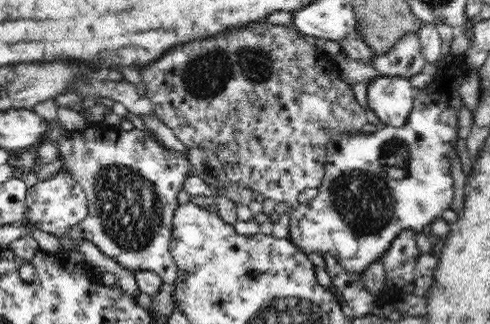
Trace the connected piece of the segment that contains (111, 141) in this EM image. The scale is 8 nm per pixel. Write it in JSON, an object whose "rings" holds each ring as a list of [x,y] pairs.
{"rings":[[[104,123],[92,125],[90,127],[86,127],[83,130],[78,130],[77,132],[69,132],[66,131],[64,136],[60,136],[57,139],[58,142],[58,150],[60,151],[59,157],[64,161],[64,167],[62,170],[66,170],[66,172],[70,173],[72,179],[80,185],[82,191],[85,193],[87,198],[87,215],[79,222],[74,224],[73,227],[69,228],[68,236],[74,241],[87,240],[100,249],[102,253],[106,256],[114,259],[120,266],[127,268],[131,271],[152,271],[157,272],[158,276],[162,277],[163,282],[173,283],[175,281],[175,276],[177,275],[177,267],[174,262],[173,257],[171,256],[169,247],[170,242],[173,240],[173,219],[174,212],[176,208],[178,208],[178,193],[184,191],[184,182],[188,179],[188,176],[195,175],[195,169],[192,163],[186,158],[184,158],[183,154],[180,152],[176,152],[174,150],[169,150],[168,148],[164,148],[161,146],[160,142],[154,138],[154,134],[130,134],[130,132],[124,132],[118,127],[111,128],[110,126],[106,126]]]}

